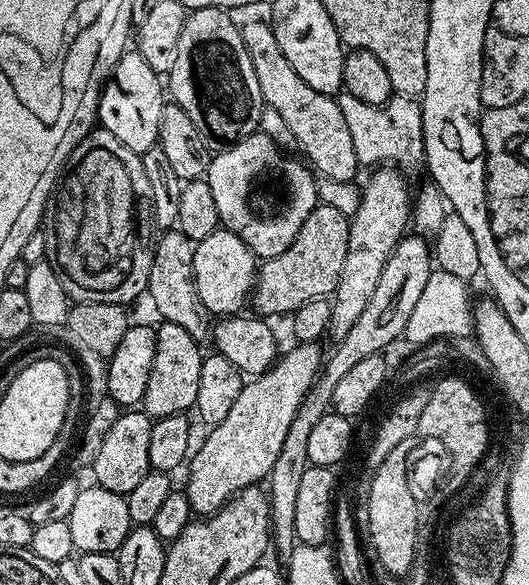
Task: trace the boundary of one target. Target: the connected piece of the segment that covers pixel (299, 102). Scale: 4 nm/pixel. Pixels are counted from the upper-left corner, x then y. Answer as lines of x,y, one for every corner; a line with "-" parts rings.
265,18
243,22
239,31
248,58
252,60
256,82
260,84
263,104
273,107
284,117
285,124
295,137
297,150
303,151
301,154
305,162
323,179
342,182
353,180
354,174
360,171
360,164
337,98
312,89
312,85
308,85
308,81
304,81
304,77
300,77
300,73
288,65
288,57
284,57
274,30

